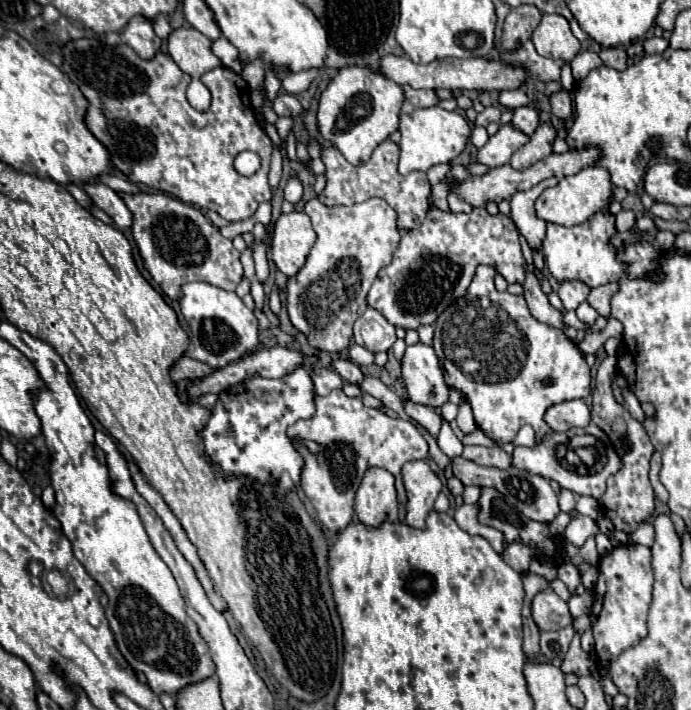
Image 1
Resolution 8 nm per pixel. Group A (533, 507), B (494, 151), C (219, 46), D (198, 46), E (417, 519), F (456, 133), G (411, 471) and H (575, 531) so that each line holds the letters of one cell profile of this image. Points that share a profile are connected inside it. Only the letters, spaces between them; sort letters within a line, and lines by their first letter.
A
B
C
D
E G
F
H

